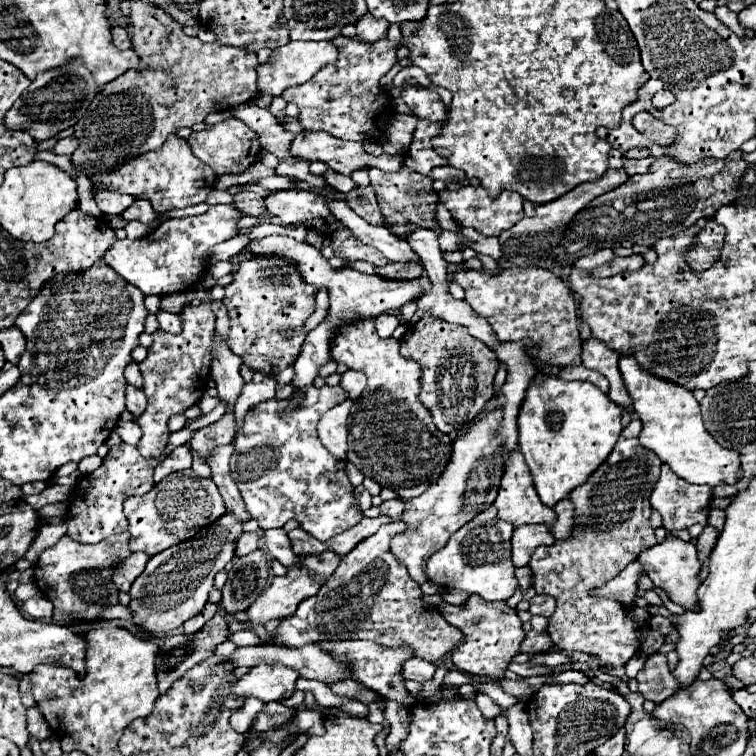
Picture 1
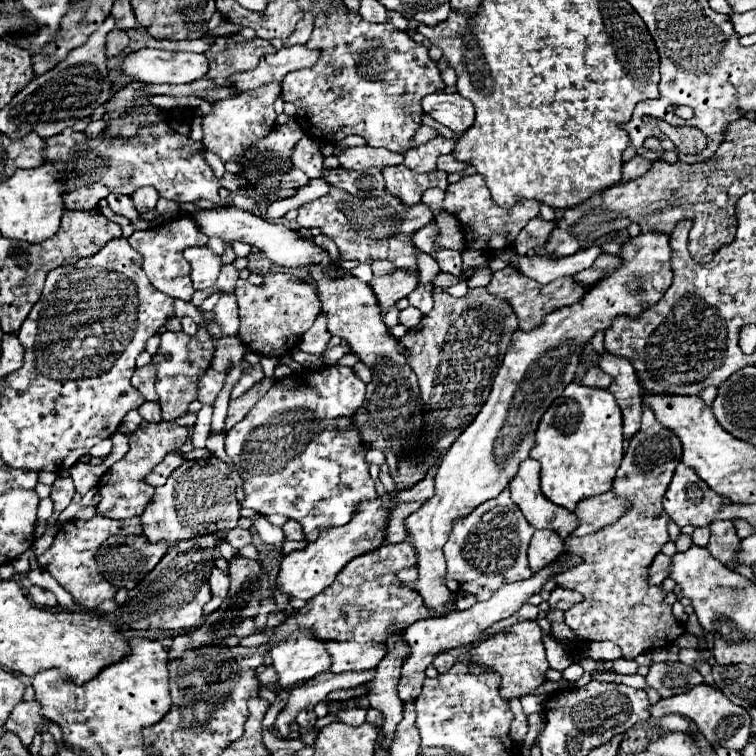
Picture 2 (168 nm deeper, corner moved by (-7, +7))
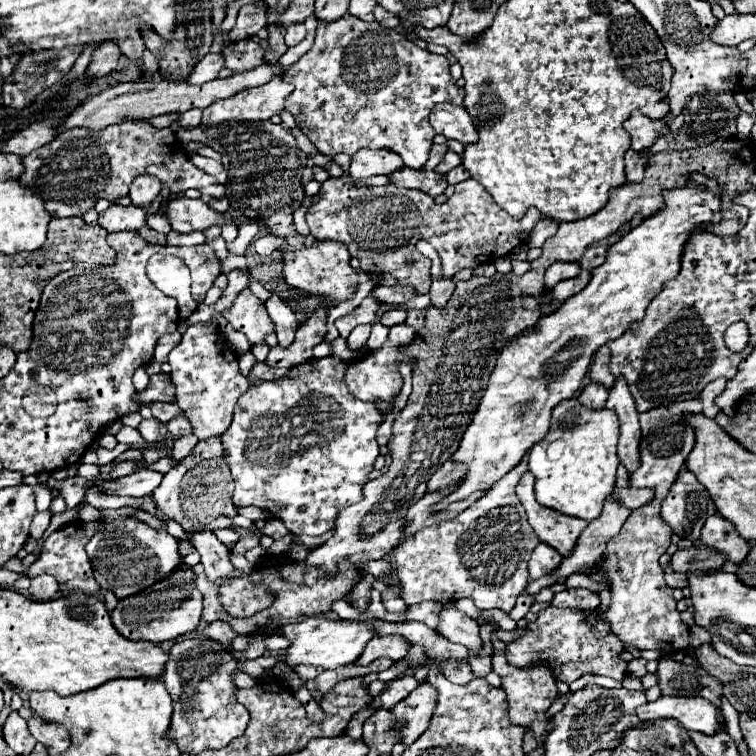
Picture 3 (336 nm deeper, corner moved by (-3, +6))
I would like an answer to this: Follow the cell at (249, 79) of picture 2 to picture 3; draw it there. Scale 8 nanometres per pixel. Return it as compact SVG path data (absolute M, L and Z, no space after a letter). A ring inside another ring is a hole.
M263 63L253 71L235 73L227 79L215 79L215 81L209 81L203 85L189 85L185 81L167 81L167 79L155 79L155 81L145 81L145 83L121 83L121 85L101 91L95 97L87 97L87 101L83 101L83 105L79 105L79 109L75 109L75 113L71 113L71 117L67 117L67 121L63 121L63 127L59 127L59 133L67 131L71 127L87 127L93 131L101 131L109 125L117 125L127 119L141 121L141 119L151 119L151 117L165 115L165 113L185 113L195 107L205 109L207 105L211 105L217 99L231 97L243 89L265 85L271 77L275 77L279 73L281 73L279 65Z

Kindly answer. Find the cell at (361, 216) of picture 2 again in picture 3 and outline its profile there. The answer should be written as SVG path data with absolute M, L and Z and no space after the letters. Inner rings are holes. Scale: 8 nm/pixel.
M331 177L329 181L325 181L325 187L321 189L321 201L307 211L307 223L311 227L313 237L341 241L351 251L353 251L353 247L357 247L357 259L365 273L375 273L375 275L389 273L397 279L399 285L413 287L417 291L417 295L423 295L429 291L429 261L417 261L421 255L415 249L419 239L429 241L437 249L437 253L441 257L441 273L445 279L451 279L457 271L461 271L465 267L475 269L483 263L509 255L517 245L527 241L531 229L535 227L535 223L539 219L541 219L541 213L535 207L529 209L527 215L519 221L509 217L509 213L503 213L503 209L499 209L499 205L495 205L495 201L491 201L491 195L483 189L483 185L479 185L473 179L457 183L455 193L449 197L449 201L443 205L437 205L433 201L433 197L429 197L427 193L413 191L413 189L403 189L397 185L361 187L361 185L347 183L341 177L337 177L337 179ZM409 261L415 267L407 267Z

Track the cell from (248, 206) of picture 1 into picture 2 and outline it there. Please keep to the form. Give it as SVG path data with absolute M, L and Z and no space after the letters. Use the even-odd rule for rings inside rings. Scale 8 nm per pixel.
M293 167L288 173L282 175L280 188L297 189L309 182L309 177L298 168Z

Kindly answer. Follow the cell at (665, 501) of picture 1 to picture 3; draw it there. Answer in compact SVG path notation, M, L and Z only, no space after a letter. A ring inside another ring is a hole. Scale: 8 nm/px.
M681 471L667 497L661 503L663 521L685 539L699 539L707 517L715 515L715 503L709 491L697 481L691 471Z

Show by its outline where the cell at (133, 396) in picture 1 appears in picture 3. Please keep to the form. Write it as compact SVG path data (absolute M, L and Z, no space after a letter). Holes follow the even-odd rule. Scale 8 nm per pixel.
M143 419L137 427L137 431L143 435L145 441L149 443L155 443L155 445L161 445L167 437L167 427L163 423L159 423L157 419Z

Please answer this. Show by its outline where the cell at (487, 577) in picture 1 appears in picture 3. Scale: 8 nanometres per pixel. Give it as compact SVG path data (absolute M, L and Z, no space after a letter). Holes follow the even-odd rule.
M523 457L523 461L515 469L511 469L511 473L507 473L501 481L497 481L485 497L475 501L469 509L459 513L455 519L429 525L429 527L421 529L419 533L399 541L399 545L395 547L395 571L401 581L401 589L403 589L401 597L407 605L415 605L415 603L421 603L427 599L457 601L457 599L469 597L475 601L475 607L481 611L483 609L501 609L501 611L509 613L515 607L517 597L529 583L527 563L531 559L533 549L539 545L539 537L527 523L525 509L515 495L515 485L527 471L529 471L527 457Z

